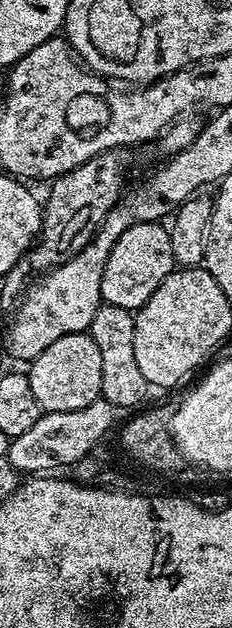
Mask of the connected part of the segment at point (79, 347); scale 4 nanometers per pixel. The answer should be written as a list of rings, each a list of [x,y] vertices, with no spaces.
[[[87,332],[57,338],[53,346],[46,348],[36,360],[30,361],[29,368],[33,394],[43,412],[81,410],[100,399],[101,354],[97,350],[97,342],[93,342]]]

